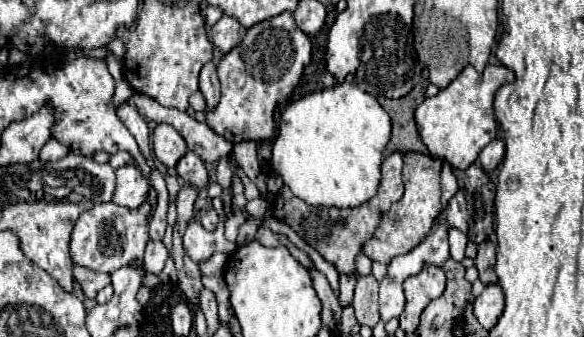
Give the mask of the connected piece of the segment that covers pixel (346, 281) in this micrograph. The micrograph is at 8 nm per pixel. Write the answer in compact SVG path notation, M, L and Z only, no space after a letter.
M345 274L345 276L341 276L341 298L339 298L339 302L345 306L345 304L349 304L351 302L351 298L353 298L353 288L355 288L355 280L357 280L357 276L355 274Z

